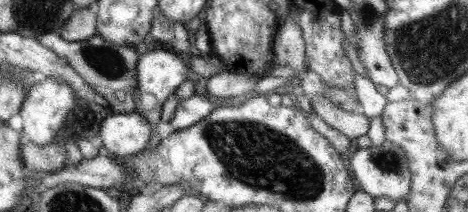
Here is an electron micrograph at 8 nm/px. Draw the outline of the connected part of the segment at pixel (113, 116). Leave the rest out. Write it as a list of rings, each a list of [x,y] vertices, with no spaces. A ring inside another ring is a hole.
[[[134,112],[110,113],[102,120],[96,142],[105,154],[130,158],[145,149],[149,140],[149,125]]]

